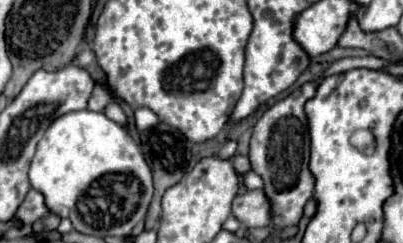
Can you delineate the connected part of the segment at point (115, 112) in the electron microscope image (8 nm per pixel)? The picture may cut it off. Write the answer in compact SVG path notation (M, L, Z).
M117 102L107 104L107 106L105 106L105 114L107 114L107 116L113 120L113 122L117 122L117 124L121 124L121 126L125 126L125 124L127 124L125 112L121 110L121 106L119 106Z

